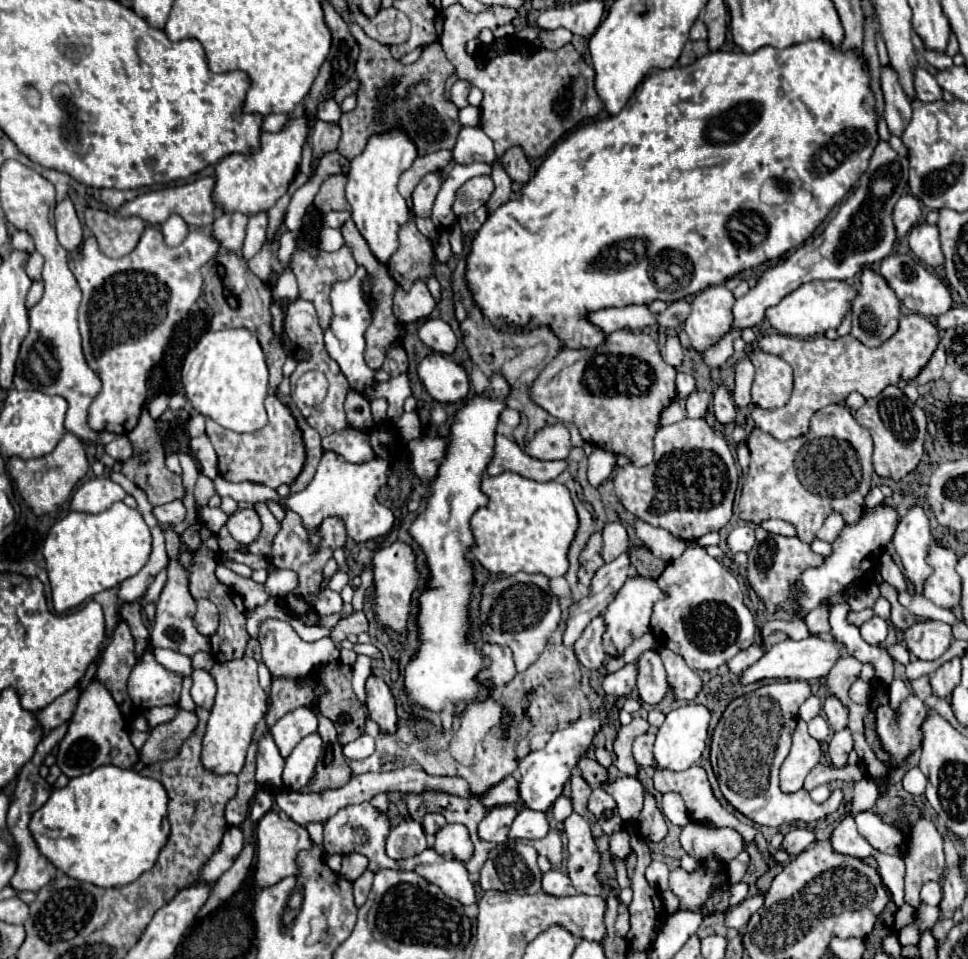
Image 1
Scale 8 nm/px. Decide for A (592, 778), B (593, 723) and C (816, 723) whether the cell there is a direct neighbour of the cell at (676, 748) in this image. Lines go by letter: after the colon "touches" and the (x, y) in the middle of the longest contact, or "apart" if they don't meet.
A: apart
B: apart
C: apart

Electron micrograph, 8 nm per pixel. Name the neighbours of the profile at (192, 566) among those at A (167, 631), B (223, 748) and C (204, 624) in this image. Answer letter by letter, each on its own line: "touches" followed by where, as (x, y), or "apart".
A: touches (187, 579)
B: touches (229, 660)
C: touches (217, 612)

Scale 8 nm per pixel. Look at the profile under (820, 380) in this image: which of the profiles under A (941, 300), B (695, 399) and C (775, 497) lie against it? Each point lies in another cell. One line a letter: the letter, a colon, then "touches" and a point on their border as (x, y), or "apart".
A: touches (921, 315)
B: apart
C: touches (807, 428)

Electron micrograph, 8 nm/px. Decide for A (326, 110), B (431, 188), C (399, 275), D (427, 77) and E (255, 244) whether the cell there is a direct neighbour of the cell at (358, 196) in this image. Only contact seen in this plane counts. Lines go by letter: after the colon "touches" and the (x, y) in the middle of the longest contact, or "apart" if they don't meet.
A: apart
B: touches (417, 216)
C: touches (398, 239)
D: touches (387, 130)
E: apart

